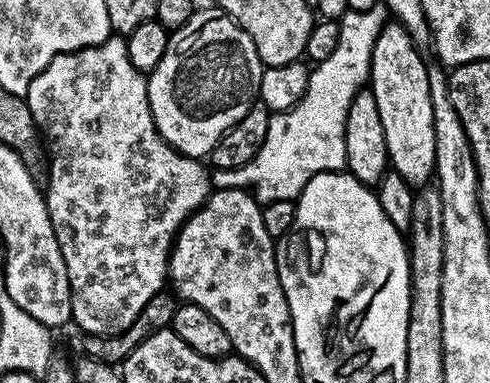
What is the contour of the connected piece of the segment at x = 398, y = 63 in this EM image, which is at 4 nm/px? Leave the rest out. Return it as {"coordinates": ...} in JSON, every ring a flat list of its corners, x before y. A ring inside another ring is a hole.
{"coordinates":[[388,22,383,27,383,33,377,38,377,42,373,46,373,58,371,59,371,78,369,81,369,91,373,94,373,98,377,98,377,111,381,114,381,126,385,126,385,146,387,147,387,158,390,167,401,178,405,178,408,184,412,186,423,186,428,183,427,179,432,179,435,170,435,139,433,138,433,102,429,98,429,78,427,77,428,61,423,61,424,53,415,47,415,44,409,38,409,34,401,25]]}

